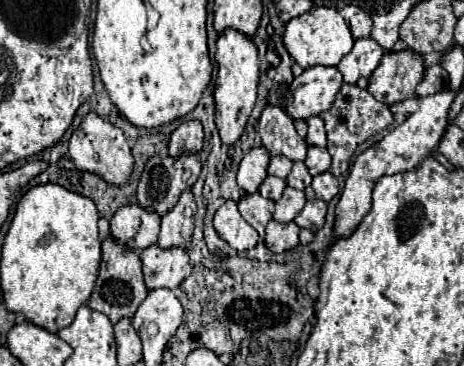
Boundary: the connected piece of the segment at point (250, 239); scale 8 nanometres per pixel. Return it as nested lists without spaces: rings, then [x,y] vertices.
[[[230,199],[226,201],[214,215],[214,227],[220,233],[220,237],[234,247],[238,253],[244,253],[258,243],[256,229],[246,223],[246,219],[240,215],[236,203]]]

